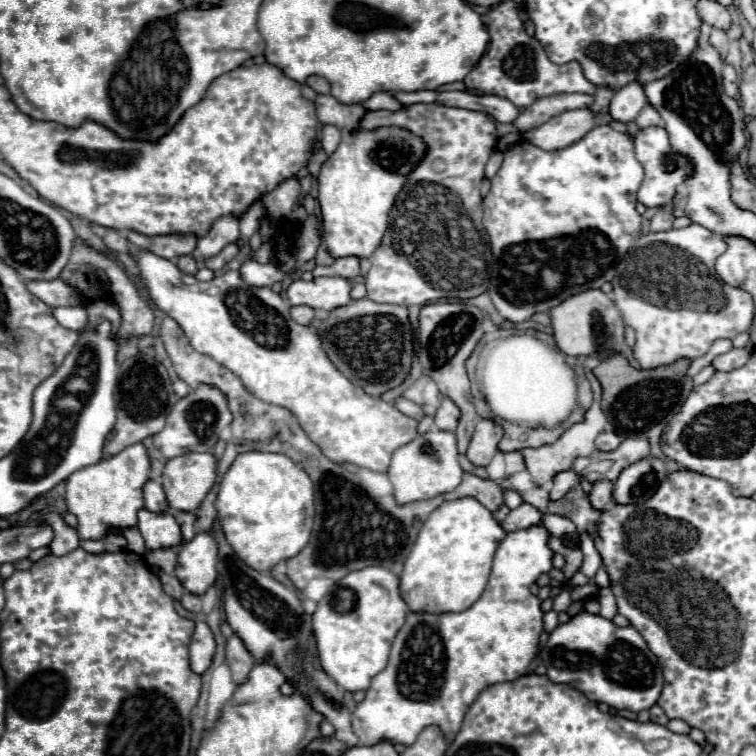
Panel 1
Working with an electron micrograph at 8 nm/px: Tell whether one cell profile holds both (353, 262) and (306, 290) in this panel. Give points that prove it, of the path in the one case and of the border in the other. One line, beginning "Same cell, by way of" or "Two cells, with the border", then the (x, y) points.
Two cells, with the border (315, 278), (337, 276), (342, 277), (343, 279), (348, 279), (350, 282), (352, 282)

